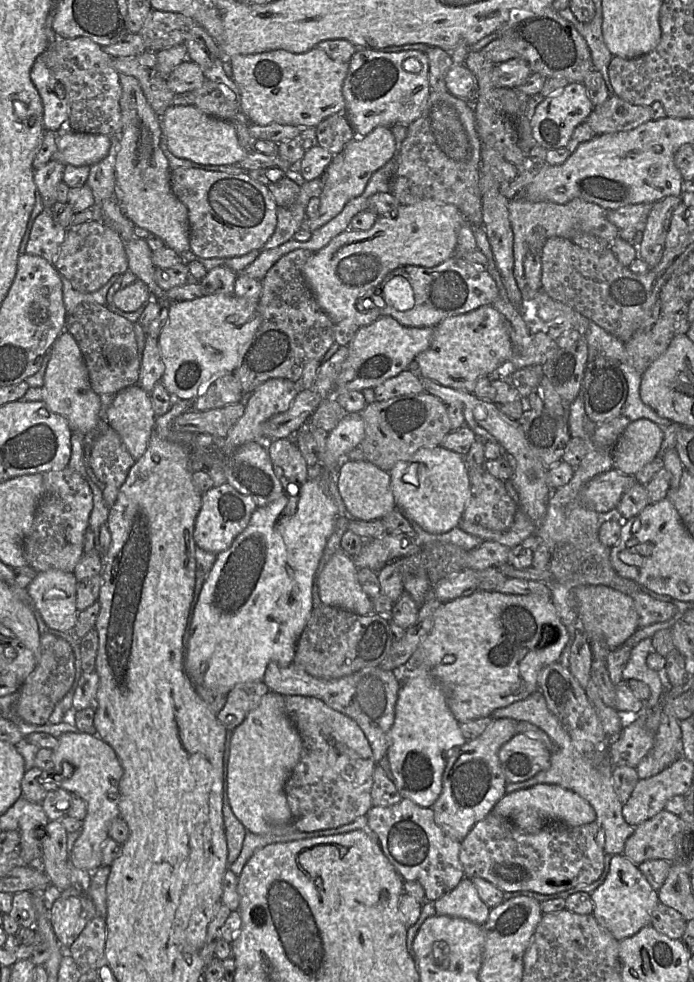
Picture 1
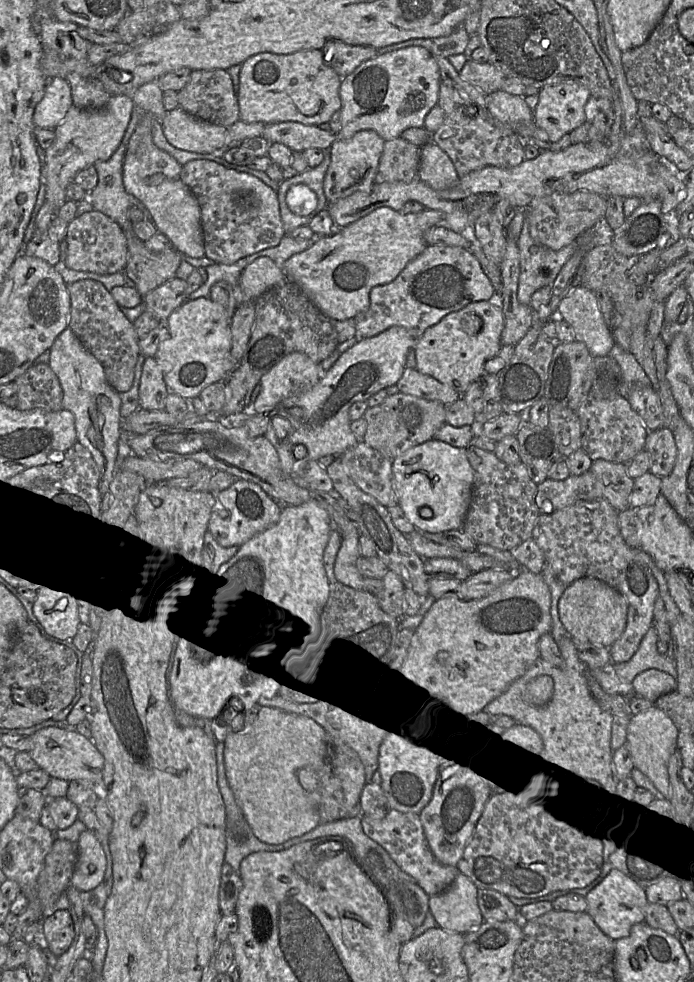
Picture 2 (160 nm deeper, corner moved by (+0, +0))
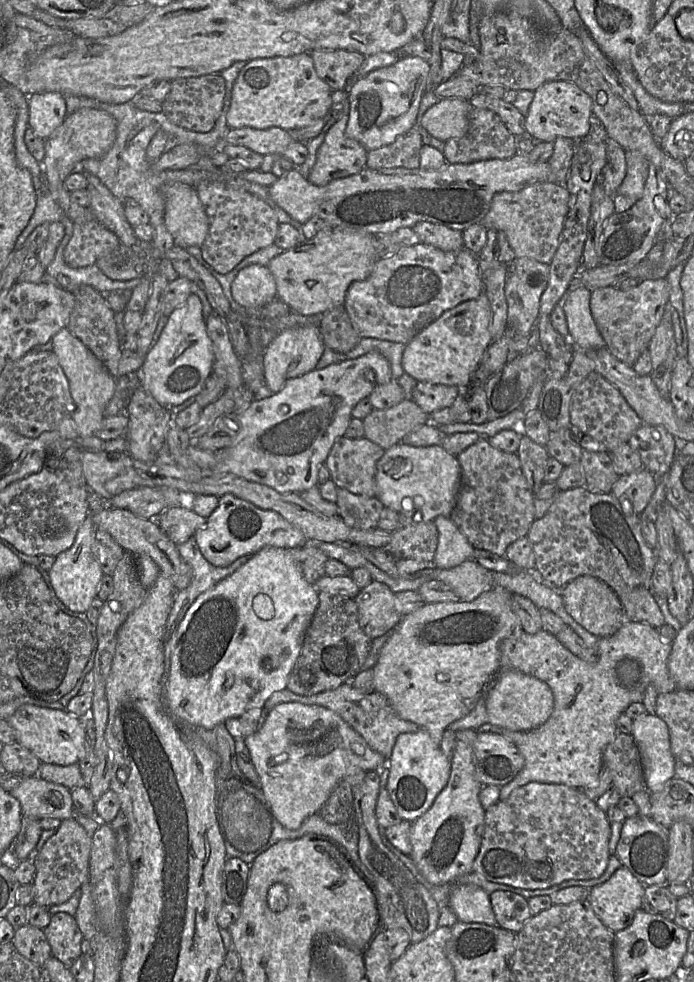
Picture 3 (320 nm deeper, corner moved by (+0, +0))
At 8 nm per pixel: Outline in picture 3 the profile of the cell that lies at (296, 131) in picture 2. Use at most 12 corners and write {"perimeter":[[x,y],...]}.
{"perimeter":[[279,127],[229,129],[225,145],[280,155],[293,142]]}

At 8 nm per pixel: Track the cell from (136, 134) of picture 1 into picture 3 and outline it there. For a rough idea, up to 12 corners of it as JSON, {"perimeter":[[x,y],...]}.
{"perimeter":[[164,187],[175,245],[201,247],[209,218],[194,187]]}

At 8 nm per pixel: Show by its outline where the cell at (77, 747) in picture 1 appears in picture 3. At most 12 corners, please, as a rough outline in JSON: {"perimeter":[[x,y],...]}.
{"perimeter":[[24,704],[7,721],[41,763],[85,756],[83,719]]}

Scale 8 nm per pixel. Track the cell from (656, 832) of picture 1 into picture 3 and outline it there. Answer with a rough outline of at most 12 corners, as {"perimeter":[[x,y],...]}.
{"perimeter":[[624,821],[616,856],[645,887],[667,884],[668,828]]}

